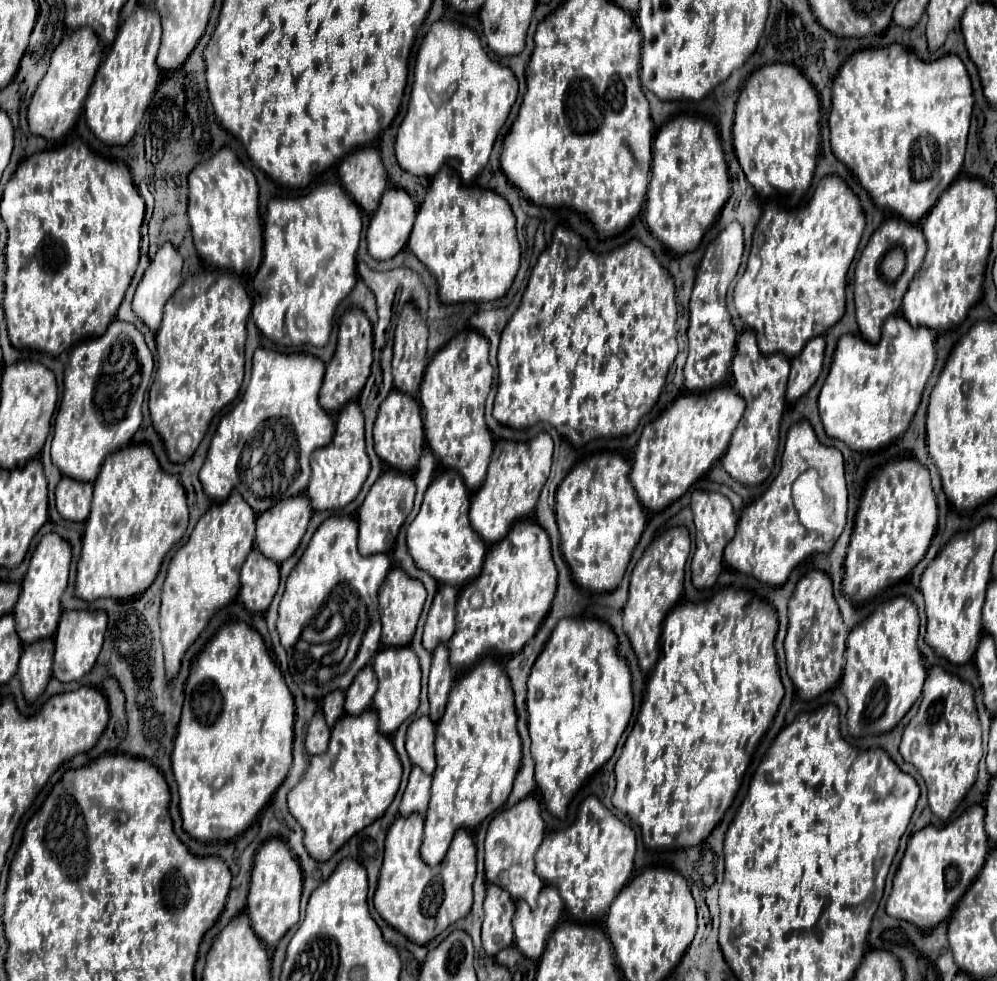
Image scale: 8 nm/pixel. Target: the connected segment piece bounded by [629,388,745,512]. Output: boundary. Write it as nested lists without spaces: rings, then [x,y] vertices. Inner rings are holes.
[[[717,388],[715,392],[697,392],[675,398],[659,418],[643,428],[635,448],[629,480],[641,504],[651,512],[661,512],[671,502],[681,498],[697,478],[721,460],[743,410],[745,402],[731,388]]]

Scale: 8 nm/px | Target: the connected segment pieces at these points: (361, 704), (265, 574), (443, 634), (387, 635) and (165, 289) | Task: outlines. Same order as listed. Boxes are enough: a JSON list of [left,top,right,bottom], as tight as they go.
[[345,664,377,714],[241,548,279,612],[423,586,457,652],[379,566,425,646],[133,242,183,332]]

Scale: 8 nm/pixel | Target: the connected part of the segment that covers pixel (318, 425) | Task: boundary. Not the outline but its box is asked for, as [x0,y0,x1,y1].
[199,348,335,514]

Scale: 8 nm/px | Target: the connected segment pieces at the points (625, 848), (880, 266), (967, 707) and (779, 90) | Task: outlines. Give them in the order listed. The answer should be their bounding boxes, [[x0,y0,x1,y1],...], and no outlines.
[[535,796,635,922],[855,218,925,344],[901,666,981,820],[733,64,819,206]]

